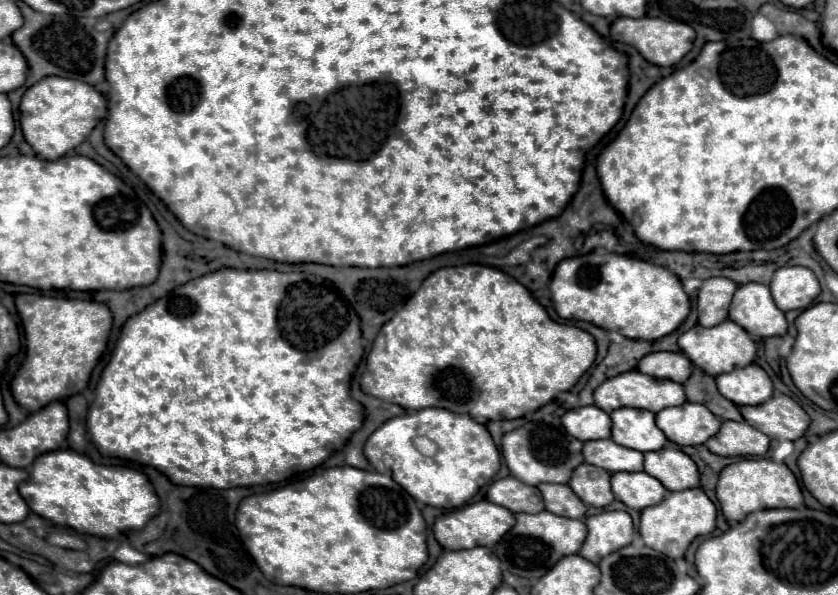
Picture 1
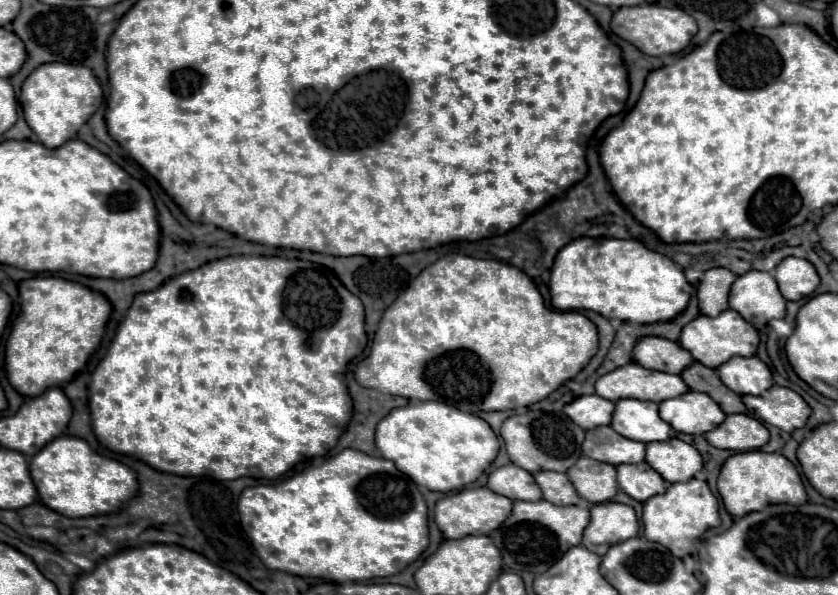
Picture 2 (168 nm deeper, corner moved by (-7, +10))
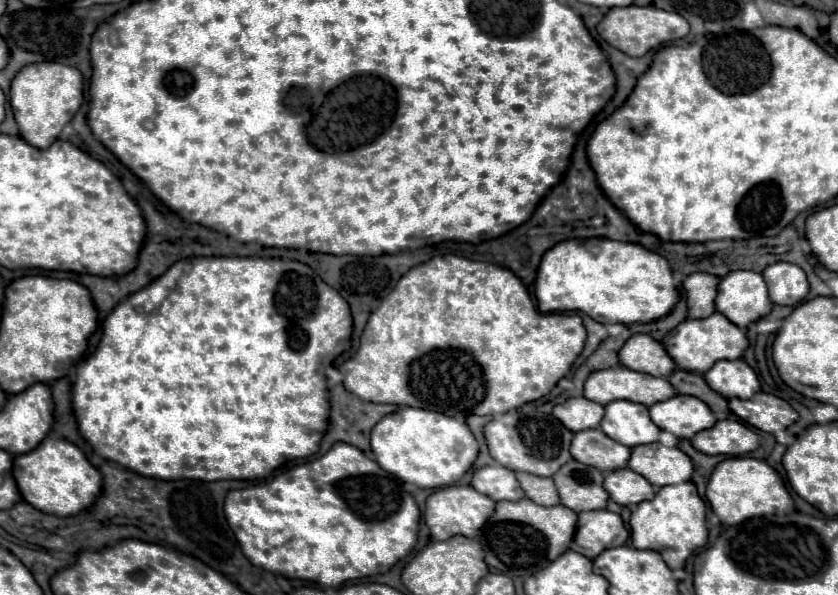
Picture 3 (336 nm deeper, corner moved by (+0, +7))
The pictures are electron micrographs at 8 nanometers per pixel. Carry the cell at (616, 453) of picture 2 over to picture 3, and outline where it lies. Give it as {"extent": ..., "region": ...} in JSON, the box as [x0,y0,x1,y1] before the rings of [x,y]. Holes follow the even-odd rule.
{"extent":[571,429,631,471],"region":[[[585,429],[575,433],[571,455],[579,463],[597,467],[599,471],[613,471],[627,467],[631,449],[609,439],[601,429]]]}

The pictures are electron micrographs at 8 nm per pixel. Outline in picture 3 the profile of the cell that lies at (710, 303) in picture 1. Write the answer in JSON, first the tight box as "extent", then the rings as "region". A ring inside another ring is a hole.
{"extent":[683,273,719,319],"region":[[[693,273],[685,279],[683,287],[687,291],[687,307],[691,319],[709,317],[715,311],[715,293],[719,277],[709,273]]]}

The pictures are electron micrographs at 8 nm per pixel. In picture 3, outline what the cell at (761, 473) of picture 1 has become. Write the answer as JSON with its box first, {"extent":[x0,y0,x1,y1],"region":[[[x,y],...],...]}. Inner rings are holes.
{"extent":[705,457,795,525],"region":[[[729,457],[721,461],[711,473],[705,497],[725,525],[737,525],[751,517],[765,517],[767,513],[791,513],[795,509],[781,475],[767,461],[755,457]]]}

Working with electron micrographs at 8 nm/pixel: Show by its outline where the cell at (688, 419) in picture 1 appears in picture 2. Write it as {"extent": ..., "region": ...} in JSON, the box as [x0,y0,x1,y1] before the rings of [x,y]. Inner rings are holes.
{"extent":[660,392,726,434],"region":[[[686,392],[660,404],[660,418],[682,434],[704,434],[720,426],[726,414],[708,396]]]}

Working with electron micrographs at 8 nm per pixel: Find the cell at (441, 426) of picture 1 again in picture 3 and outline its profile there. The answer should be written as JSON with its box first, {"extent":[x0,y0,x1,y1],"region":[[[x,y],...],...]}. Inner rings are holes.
{"extent":[371,407,479,489],"region":[[[401,407],[399,411],[385,415],[371,431],[371,449],[375,461],[383,469],[419,489],[439,489],[457,483],[479,455],[479,443],[467,423],[439,411],[417,407]]]}

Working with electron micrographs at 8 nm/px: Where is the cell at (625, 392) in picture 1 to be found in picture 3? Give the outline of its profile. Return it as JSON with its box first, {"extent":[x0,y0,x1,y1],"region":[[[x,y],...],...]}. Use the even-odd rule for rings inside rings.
{"extent":[585,365,675,407],"region":[[[623,365],[593,371],[585,381],[585,397],[599,405],[607,405],[617,399],[627,399],[649,407],[653,403],[667,401],[673,395],[675,387],[667,379],[631,371]]]}

